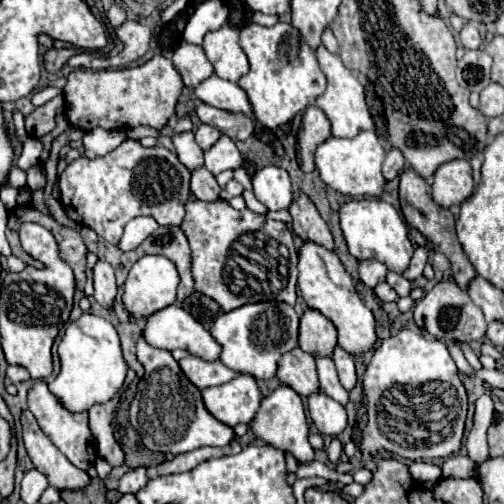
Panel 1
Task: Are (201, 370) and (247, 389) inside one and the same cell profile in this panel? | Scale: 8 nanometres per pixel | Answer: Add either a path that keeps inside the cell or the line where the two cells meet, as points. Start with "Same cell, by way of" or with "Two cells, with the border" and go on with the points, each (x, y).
Two cells, with the border (201, 390), (229, 383), (232, 379), (239, 376), (240, 373)

